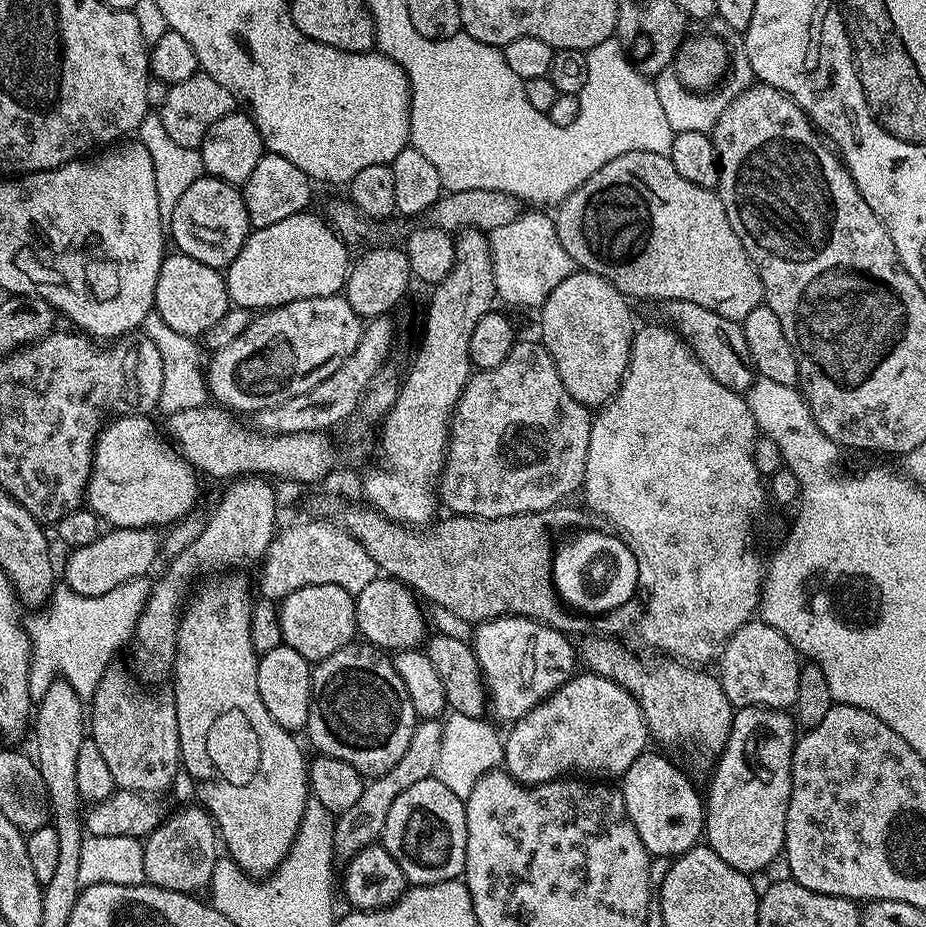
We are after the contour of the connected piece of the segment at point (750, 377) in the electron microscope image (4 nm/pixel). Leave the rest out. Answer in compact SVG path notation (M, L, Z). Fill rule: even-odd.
M670 300L666 308L667 323L692 347L708 373L722 382L722 386L741 394L747 393L748 387L758 379L758 373L752 367L750 346L746 346L743 327L730 318L722 318L722 314L714 314L714 310L706 310L706 306L694 306L694 302Z

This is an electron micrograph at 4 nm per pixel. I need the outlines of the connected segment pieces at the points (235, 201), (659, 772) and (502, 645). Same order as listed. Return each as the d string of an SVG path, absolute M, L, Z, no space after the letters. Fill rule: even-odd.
M207 174L199 176L194 186L178 198L170 225L170 240L184 255L211 268L227 269L238 258L238 250L248 240L250 225L241 189Z
M643 751L630 762L630 770L624 772L618 789L625 798L630 822L634 822L634 830L638 830L638 838L642 838L649 856L675 858L697 847L696 839L705 835L706 804L701 793L700 796L696 793L691 778L678 765L652 751Z
M499 616L477 623L470 643L484 675L484 683L488 685L491 715L496 715L500 720L508 720L507 722L521 720L526 714L530 714L530 710L534 710L534 706L557 692L578 668L577 649L575 652L568 640L569 637L552 624L543 624L525 616Z

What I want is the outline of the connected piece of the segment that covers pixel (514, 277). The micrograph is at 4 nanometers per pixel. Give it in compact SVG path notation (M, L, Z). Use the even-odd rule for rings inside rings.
M525 211L514 218L514 222L498 226L498 230L488 236L497 297L508 304L517 304L520 308L539 309L546 298L550 298L550 290L566 282L566 278L577 271L576 263L572 261L570 254L566 254L562 242L558 242L555 219L544 212L547 211Z

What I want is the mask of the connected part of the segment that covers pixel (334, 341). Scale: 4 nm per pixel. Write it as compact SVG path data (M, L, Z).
M343 295L319 296L309 300L295 300L277 308L270 308L253 315L246 330L234 342L211 353L212 361L206 364L206 379L211 399L233 413L255 414L263 408L273 408L298 394L306 394L320 380L330 378L346 358L354 354L365 325L362 318L345 300Z

